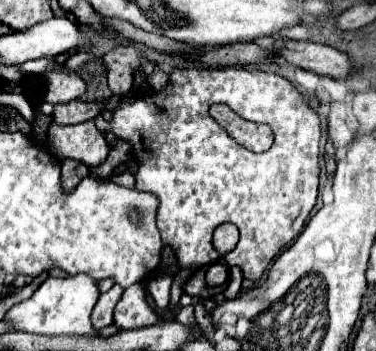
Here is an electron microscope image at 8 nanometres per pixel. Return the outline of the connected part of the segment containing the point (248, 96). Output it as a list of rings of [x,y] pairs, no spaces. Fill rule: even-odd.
[[[190,67],[190,69],[174,69],[174,71],[170,73],[170,85],[168,85],[168,89],[164,89],[162,93],[156,93],[156,95],[152,95],[152,97],[140,97],[140,99],[136,99],[134,103],[122,105],[118,111],[112,113],[112,121],[110,121],[110,123],[104,121],[102,117],[96,117],[94,121],[96,121],[96,125],[98,125],[98,129],[100,129],[102,133],[104,133],[104,131],[112,131],[114,135],[118,135],[118,137],[122,137],[122,139],[126,139],[126,141],[130,141],[130,143],[134,145],[134,153],[136,153],[136,157],[138,157],[138,161],[140,161],[140,167],[138,167],[138,173],[136,173],[136,189],[138,189],[138,191],[148,191],[148,193],[152,193],[152,195],[158,197],[160,205],[158,205],[158,213],[156,213],[156,225],[160,227],[160,233],[162,233],[164,243],[174,247],[180,267],[200,267],[200,265],[210,265],[210,263],[214,263],[214,261],[224,261],[228,267],[240,267],[246,279],[258,281],[258,279],[264,275],[264,271],[268,271],[268,267],[270,267],[272,261],[278,257],[278,253],[280,253],[292,239],[298,237],[298,233],[302,231],[302,227],[304,227],[304,223],[306,223],[310,211],[312,211],[314,205],[316,205],[316,199],[318,199],[318,183],[320,183],[320,181],[318,181],[318,177],[320,177],[320,163],[318,163],[318,161],[320,161],[320,151],[318,151],[318,143],[320,143],[320,135],[322,135],[322,131],[320,131],[320,119],[318,119],[318,115],[306,105],[304,97],[292,87],[292,83],[286,81],[284,77],[280,77],[280,75],[264,73],[264,71],[258,71],[258,69],[254,69],[254,71],[244,71],[242,67],[206,67],[206,69]],[[214,103],[224,103],[224,105],[228,105],[228,107],[234,109],[242,119],[258,121],[258,123],[270,125],[272,131],[274,131],[274,147],[270,147],[266,153],[254,153],[254,151],[248,151],[248,149],[244,149],[242,145],[238,145],[236,139],[232,139],[232,137],[226,133],[226,129],[224,129],[222,125],[218,125],[218,123],[210,117],[208,109],[210,109],[210,105],[214,105]],[[222,223],[234,223],[234,225],[238,227],[238,231],[240,231],[240,241],[238,241],[236,249],[232,249],[230,253],[224,253],[224,255],[220,255],[220,253],[214,249],[214,245],[212,245],[212,233],[214,233],[214,229],[216,229],[218,225],[222,225]]]

